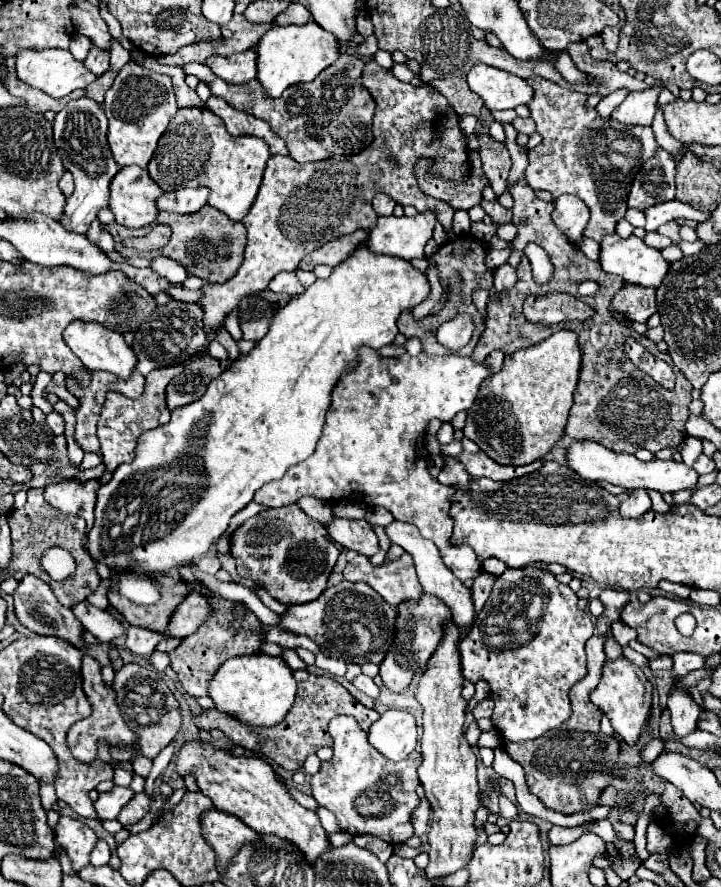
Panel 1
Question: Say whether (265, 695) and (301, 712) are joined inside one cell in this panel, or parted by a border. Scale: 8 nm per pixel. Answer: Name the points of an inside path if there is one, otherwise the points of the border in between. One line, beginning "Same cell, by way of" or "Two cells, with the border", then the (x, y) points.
Two cells, with the border (234, 719), (239, 720), (241, 724), (246, 724), (248, 727), (271, 727), (283, 721), (293, 707), (297, 693), (297, 683), (293, 672)

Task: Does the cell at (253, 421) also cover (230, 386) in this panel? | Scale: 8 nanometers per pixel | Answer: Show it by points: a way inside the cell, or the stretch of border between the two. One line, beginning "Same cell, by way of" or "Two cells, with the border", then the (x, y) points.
Same cell, by way of (256, 410)

